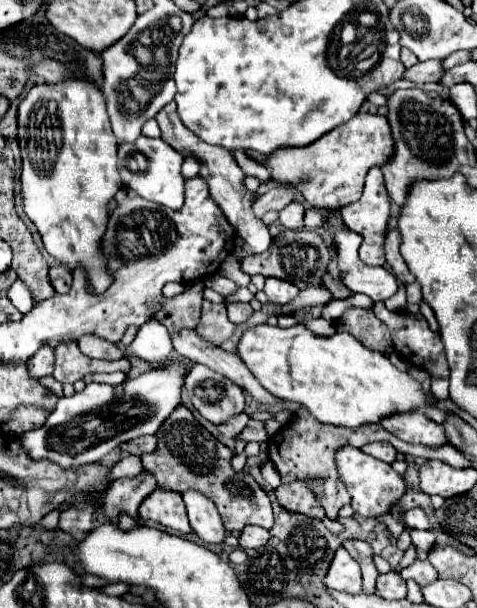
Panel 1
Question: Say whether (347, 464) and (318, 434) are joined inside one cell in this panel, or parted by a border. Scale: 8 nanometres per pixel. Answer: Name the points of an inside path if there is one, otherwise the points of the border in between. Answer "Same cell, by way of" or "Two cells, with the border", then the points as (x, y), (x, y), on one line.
Two cells, with the border (351, 504), (351, 496), (349, 496), (348, 490), (345, 488), (344, 481), (341, 480), (335, 462), (335, 454), (337, 450), (345, 446), (361, 448)

